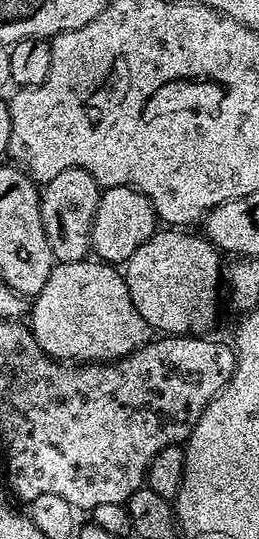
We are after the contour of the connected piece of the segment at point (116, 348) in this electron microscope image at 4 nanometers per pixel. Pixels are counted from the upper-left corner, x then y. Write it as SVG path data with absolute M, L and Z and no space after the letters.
M89 258L75 263L55 262L52 273L48 273L48 282L44 289L33 296L28 307L28 326L30 332L42 349L59 361L73 361L75 364L108 363L131 355L148 342L148 328L144 317L132 305L132 293L128 293L125 274L117 266L93 261Z

